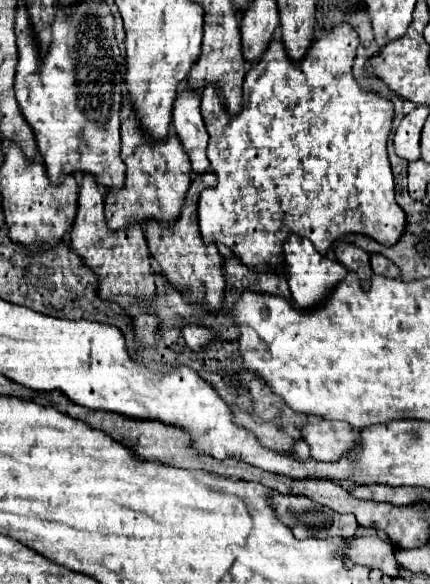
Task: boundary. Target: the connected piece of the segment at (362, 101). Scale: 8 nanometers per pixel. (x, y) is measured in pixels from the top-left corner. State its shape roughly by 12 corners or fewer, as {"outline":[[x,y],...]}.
{"outline":[[346,23],[274,39],[228,115],[202,91],[218,185],[206,245],[282,269],[406,229],[394,109],[352,77]]}

